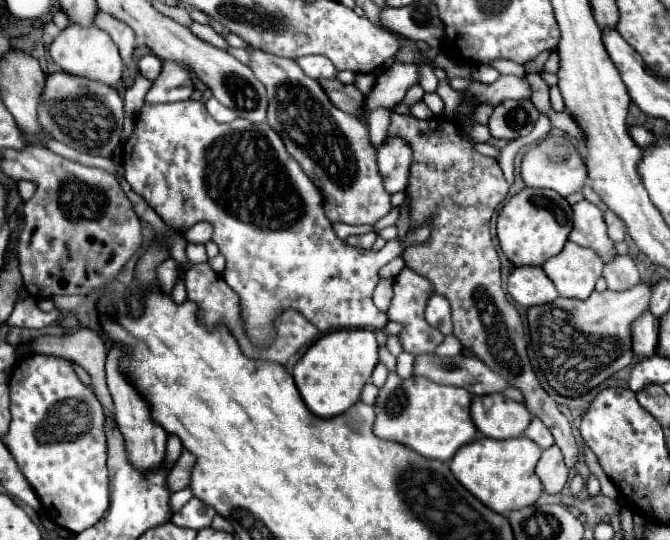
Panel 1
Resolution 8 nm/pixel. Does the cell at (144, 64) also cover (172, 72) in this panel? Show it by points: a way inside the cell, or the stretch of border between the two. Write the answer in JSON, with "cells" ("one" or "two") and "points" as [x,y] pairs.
{"cells":"two","points":[[153,82],[159,77],[159,74],[161,73],[163,61]]}

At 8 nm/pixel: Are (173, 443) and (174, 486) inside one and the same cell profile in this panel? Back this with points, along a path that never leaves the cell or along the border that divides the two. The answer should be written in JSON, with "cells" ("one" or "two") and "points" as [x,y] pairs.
{"cells":"two","points":[[168,473],[173,469],[173,466],[175,466],[177,460],[181,457],[182,451],[184,449]]}

